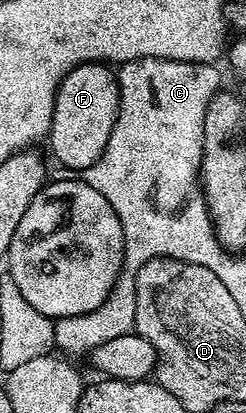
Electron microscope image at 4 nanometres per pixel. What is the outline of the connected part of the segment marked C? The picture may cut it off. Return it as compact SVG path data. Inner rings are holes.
M139 58L129 60L116 69L115 75L119 94L121 95L121 109L117 112L117 121L111 130L111 138L97 159L101 163L101 189L99 194L111 202L119 222L123 226L123 234L129 232L209 232L209 220L205 220L205 208L201 208L201 196L197 196L197 184L193 184L193 168L201 164L201 155L205 150L205 115L209 103L214 96L222 91L221 72L217 64L192 64L178 60L164 60L163 58Z

